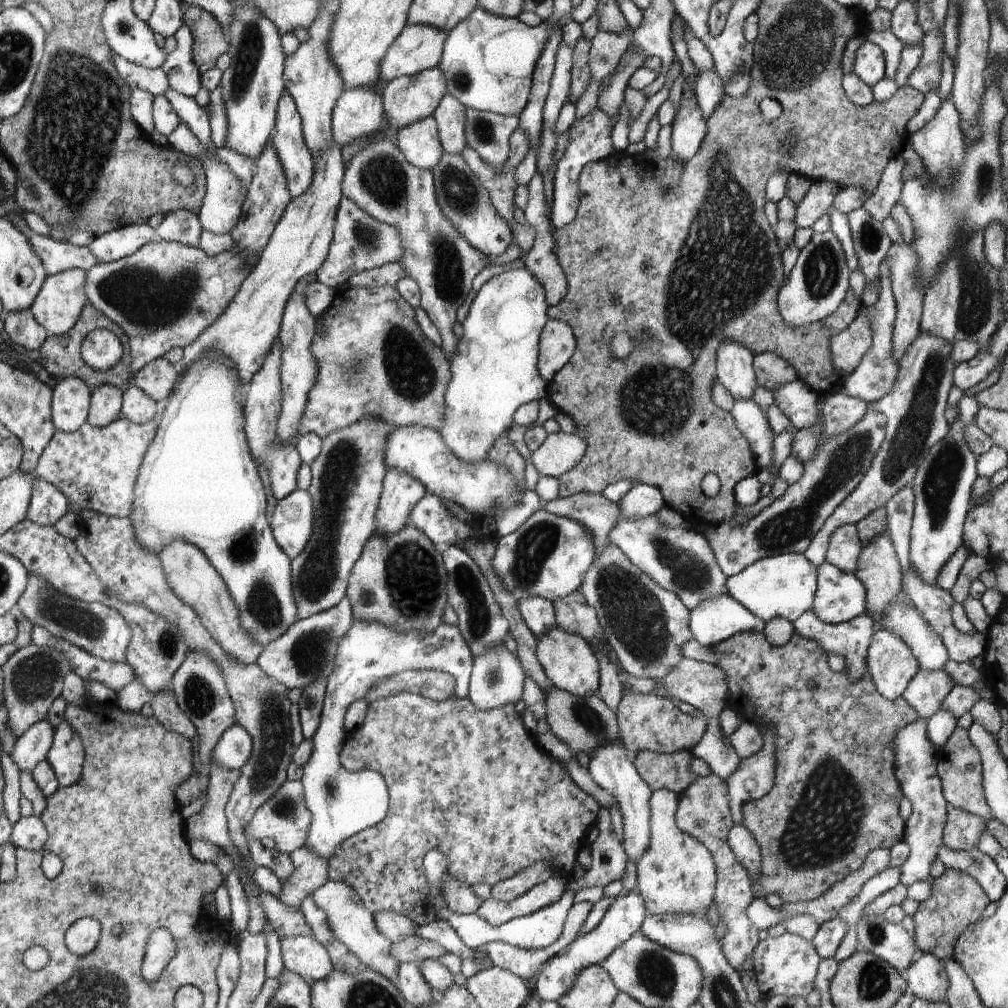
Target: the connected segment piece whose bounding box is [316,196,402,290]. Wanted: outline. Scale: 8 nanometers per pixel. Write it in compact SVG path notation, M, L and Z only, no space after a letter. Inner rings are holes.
M342 197L336 212L336 222L328 256L316 271L318 281L334 290L342 287L355 274L372 270L402 258L402 240L398 228L372 218L354 202Z

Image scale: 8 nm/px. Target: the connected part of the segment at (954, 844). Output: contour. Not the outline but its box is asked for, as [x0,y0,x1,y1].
[942,807,988,852]

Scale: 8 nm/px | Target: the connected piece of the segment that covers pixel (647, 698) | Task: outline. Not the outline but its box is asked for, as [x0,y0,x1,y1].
[614,669,708,754]

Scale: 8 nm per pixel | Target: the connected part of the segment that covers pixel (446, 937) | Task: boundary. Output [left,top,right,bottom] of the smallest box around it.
[414,919,489,960]

